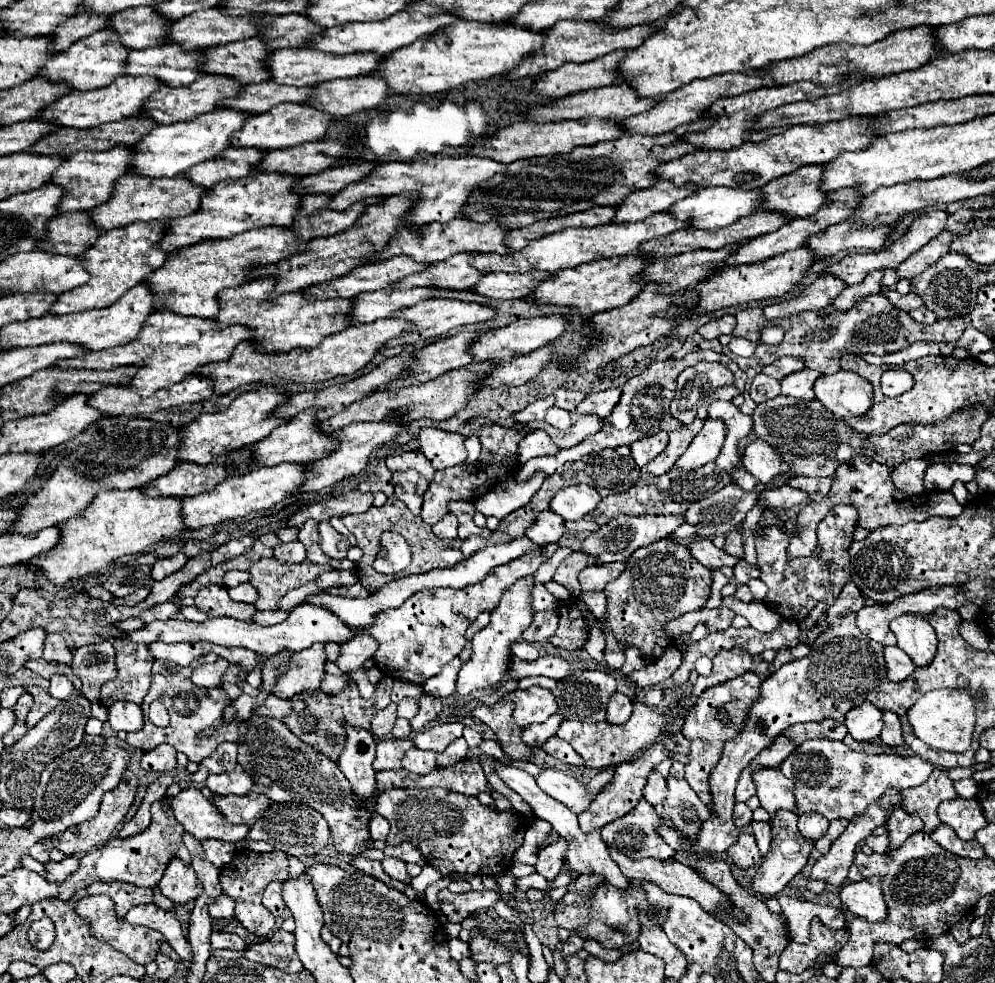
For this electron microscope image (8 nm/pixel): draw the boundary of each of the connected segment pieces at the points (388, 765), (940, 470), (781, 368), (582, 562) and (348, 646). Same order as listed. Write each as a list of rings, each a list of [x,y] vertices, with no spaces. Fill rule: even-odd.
[[[397,738],[381,740],[377,744],[377,758],[373,762],[373,768],[377,772],[379,770],[399,770],[405,752],[409,752],[411,748],[415,748],[411,740],[397,740]]]
[[[939,462],[939,464],[931,464],[927,470],[925,470],[925,490],[927,492],[947,492],[951,490],[953,482],[961,480],[961,482],[969,482],[973,480],[975,476],[975,470],[965,466],[965,464],[945,464],[945,462]]]
[[[781,358],[781,360],[765,366],[763,368],[763,374],[773,376],[775,380],[783,380],[785,376],[789,376],[789,374],[793,374],[797,370],[803,370],[803,368],[805,368],[803,360],[797,360],[797,358]]]
[[[573,552],[569,558],[565,558],[561,562],[561,566],[557,568],[553,580],[559,582],[559,584],[563,584],[563,586],[567,586],[571,592],[579,592],[579,580],[577,580],[577,576],[579,576],[579,572],[583,568],[587,568],[591,564],[595,564],[593,558],[589,558],[589,556],[581,554],[581,552]]]
[[[357,636],[341,646],[337,666],[343,672],[353,672],[359,670],[377,650],[377,642],[371,636]]]

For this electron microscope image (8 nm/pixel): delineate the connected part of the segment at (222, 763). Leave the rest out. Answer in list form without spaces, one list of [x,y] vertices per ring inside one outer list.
[[[221,742],[217,750],[201,760],[199,770],[193,774],[193,782],[203,784],[209,774],[221,774],[221,772],[231,772],[237,766],[237,744],[235,742]]]

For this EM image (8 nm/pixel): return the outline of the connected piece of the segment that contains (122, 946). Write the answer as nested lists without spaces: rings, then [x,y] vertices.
[[[85,896],[75,904],[75,912],[79,916],[85,916],[85,920],[89,920],[89,928],[91,928],[95,938],[99,938],[103,942],[107,940],[115,950],[133,958],[133,962],[137,962],[137,964],[153,962],[155,956],[157,956],[157,948],[159,948],[161,940],[165,940],[161,936],[161,932],[153,932],[151,928],[145,928],[145,926],[131,926],[125,920],[123,922],[117,920],[115,904],[109,896]]]

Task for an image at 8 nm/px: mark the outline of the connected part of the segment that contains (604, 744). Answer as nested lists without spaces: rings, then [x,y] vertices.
[[[637,702],[631,718],[625,724],[599,722],[599,724],[591,726],[591,724],[583,724],[583,722],[575,722],[575,720],[563,720],[557,730],[557,736],[567,740],[573,746],[573,750],[583,758],[585,766],[607,768],[607,766],[627,762],[639,752],[645,752],[649,746],[653,746],[659,740],[663,726],[665,726],[665,720],[661,718],[661,714],[657,714],[653,708],[645,706],[643,702]]]

